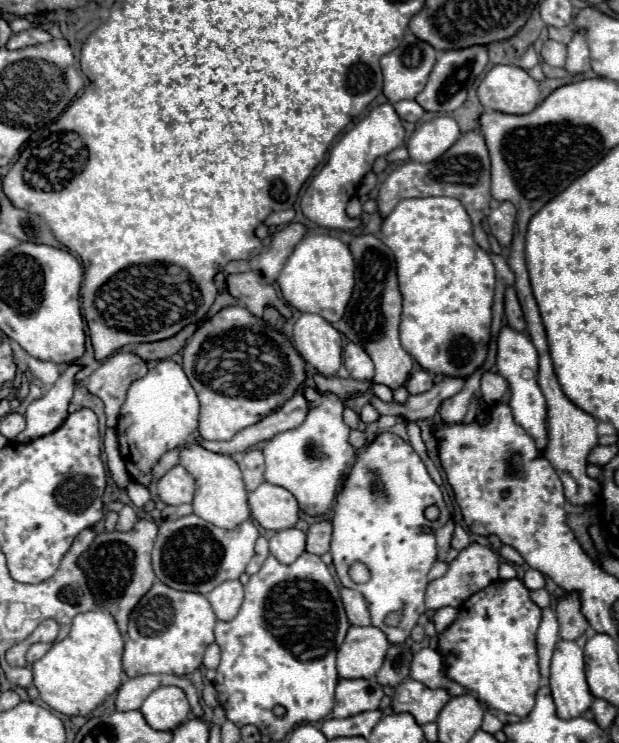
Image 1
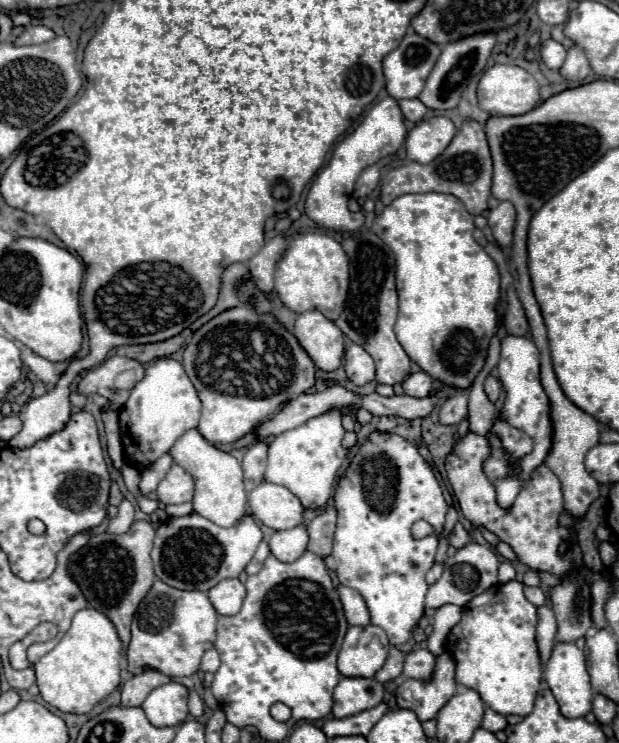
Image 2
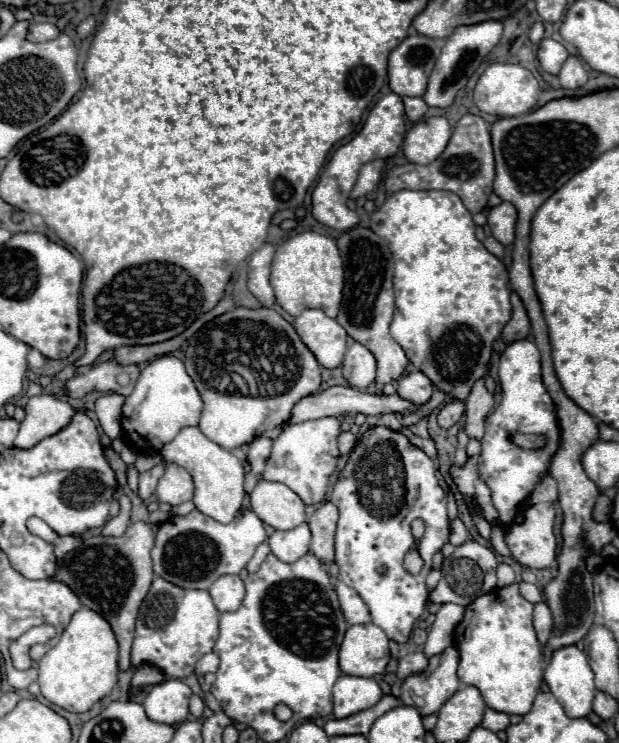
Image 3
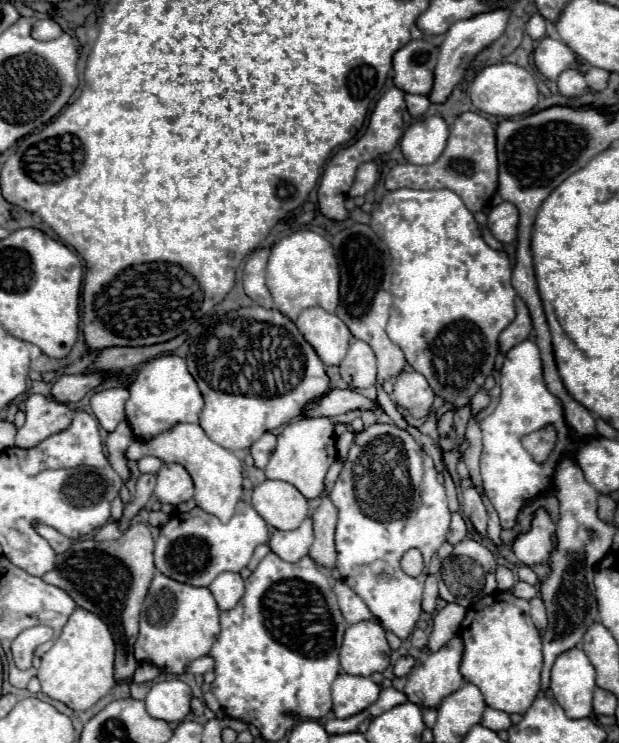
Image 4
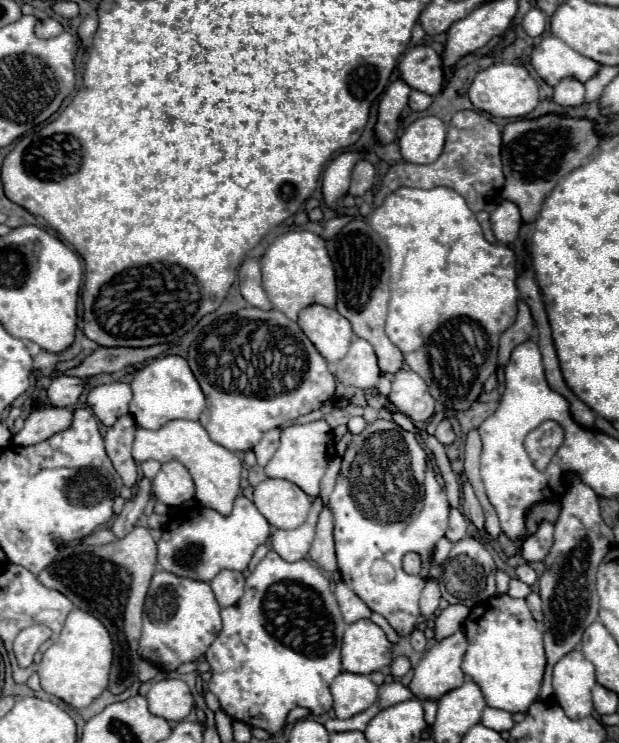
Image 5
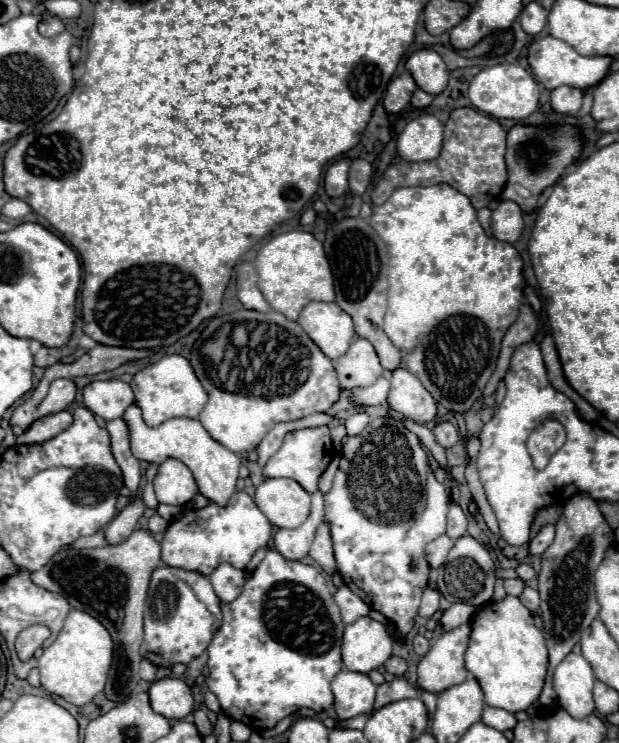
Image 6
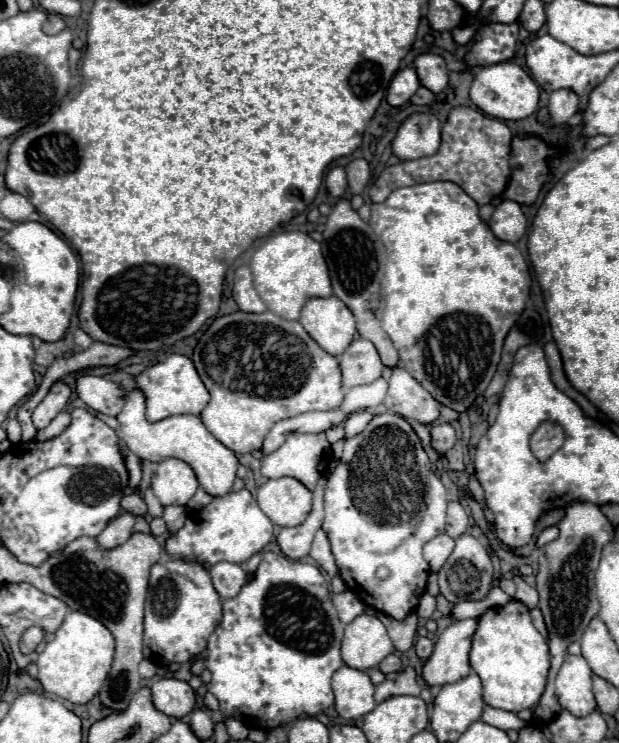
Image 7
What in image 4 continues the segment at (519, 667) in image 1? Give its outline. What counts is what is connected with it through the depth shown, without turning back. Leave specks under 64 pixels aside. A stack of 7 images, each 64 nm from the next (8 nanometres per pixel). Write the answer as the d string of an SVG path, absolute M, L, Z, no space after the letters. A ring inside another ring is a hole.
M498 590L482 598L478 606L466 614L458 636L464 642L460 664L464 680L480 688L490 708L508 714L524 714L540 692L542 672L542 638L530 620L528 600L516 598L512 590Z

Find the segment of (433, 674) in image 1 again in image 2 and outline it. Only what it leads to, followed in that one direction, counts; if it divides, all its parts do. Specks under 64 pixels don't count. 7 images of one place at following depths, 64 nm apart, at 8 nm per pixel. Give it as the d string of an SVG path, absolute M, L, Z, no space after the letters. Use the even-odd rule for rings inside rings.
M420 648L420 650L414 650L406 656L406 662L404 662L404 678L416 678L416 680L430 680L432 678L432 672L436 668L436 656L426 650L426 648Z

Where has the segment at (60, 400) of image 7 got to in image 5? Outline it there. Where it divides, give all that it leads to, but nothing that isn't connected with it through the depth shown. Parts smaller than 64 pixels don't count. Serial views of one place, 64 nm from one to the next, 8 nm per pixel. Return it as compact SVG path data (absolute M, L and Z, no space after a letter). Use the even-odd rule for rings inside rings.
M56 376L48 388L48 404L52 406L74 406L84 392L84 380L76 376Z

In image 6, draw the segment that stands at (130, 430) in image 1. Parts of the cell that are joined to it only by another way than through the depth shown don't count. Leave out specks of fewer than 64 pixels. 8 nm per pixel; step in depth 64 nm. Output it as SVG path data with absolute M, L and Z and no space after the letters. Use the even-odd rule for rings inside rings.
M178 354L164 356L162 360L142 368L140 372L134 374L130 386L134 390L134 404L142 410L142 420L152 428L160 426L164 420L170 418L180 418L180 416L198 418L204 404L208 402L208 396L202 384L198 382L190 362Z

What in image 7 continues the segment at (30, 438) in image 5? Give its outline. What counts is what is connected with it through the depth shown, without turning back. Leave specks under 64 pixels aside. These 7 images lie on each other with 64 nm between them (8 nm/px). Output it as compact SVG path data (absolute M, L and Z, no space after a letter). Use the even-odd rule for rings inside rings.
M60 412L46 428L38 430L36 440L50 440L50 438L56 438L60 432L64 432L64 428L66 428L70 422L72 422L70 412Z

